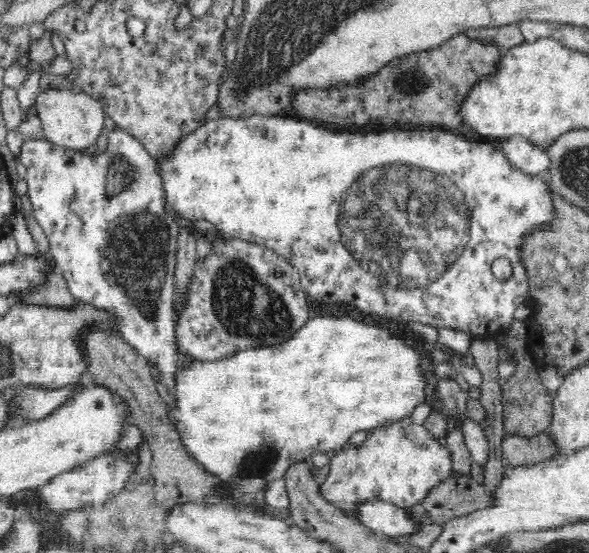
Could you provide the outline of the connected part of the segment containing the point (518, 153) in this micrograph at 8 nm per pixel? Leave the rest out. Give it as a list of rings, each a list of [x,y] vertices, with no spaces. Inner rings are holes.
[[[522,137],[507,138],[501,148],[514,166],[528,174],[544,172],[550,166],[548,150],[535,146]]]

